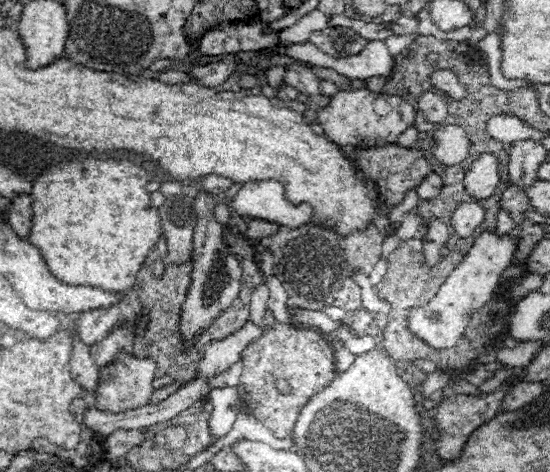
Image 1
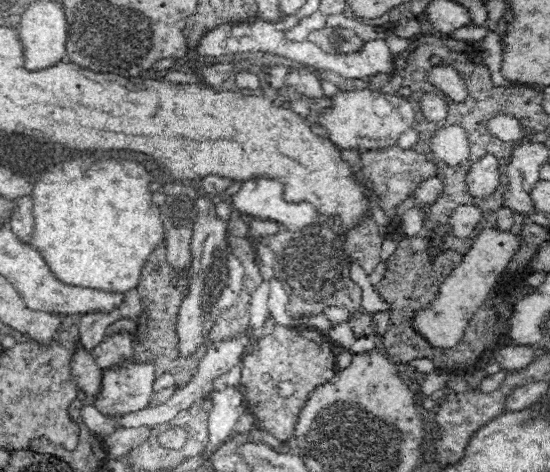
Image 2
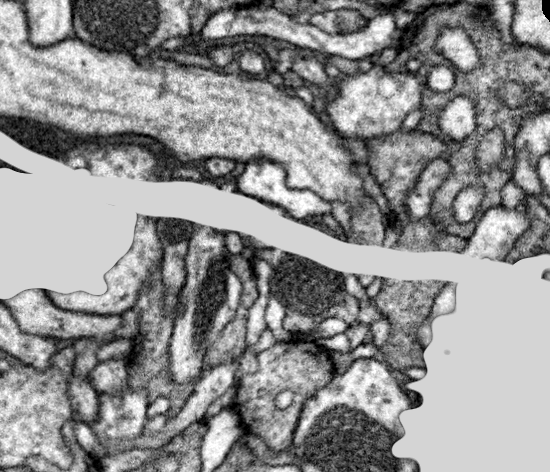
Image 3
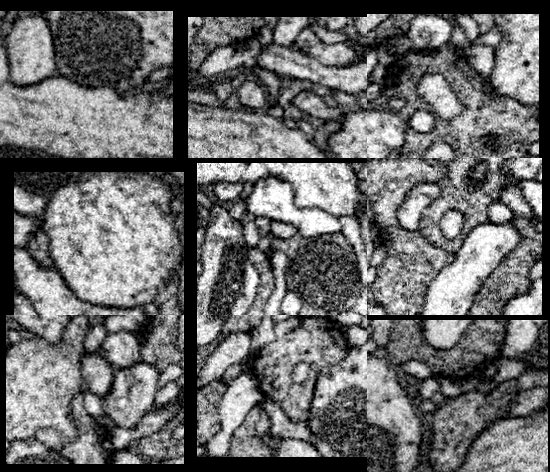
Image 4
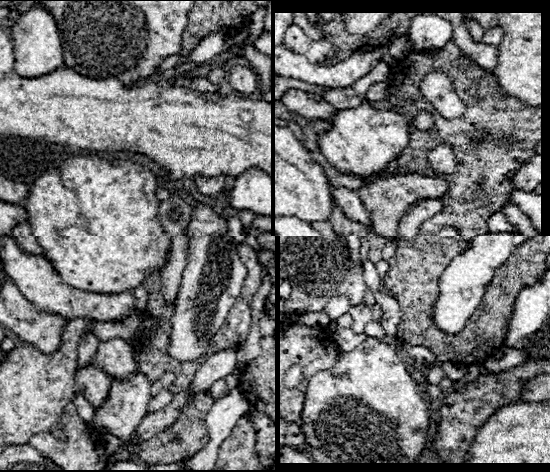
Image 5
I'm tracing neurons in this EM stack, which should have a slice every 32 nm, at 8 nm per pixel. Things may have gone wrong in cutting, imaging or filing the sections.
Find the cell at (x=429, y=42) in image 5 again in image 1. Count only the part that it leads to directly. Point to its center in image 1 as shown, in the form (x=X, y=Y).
(x=449, y=14)

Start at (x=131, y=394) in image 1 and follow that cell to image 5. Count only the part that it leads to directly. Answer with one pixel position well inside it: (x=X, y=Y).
(x=128, y=400)

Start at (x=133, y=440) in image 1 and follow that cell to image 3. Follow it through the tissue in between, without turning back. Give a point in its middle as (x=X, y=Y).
(x=114, y=465)

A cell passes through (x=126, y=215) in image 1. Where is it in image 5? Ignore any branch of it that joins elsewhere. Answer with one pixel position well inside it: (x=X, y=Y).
(x=94, y=219)

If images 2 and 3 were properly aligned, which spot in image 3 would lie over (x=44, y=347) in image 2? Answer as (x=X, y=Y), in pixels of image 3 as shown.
(x=39, y=369)

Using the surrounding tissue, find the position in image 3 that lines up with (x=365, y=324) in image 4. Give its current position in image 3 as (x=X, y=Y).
(x=350, y=348)

